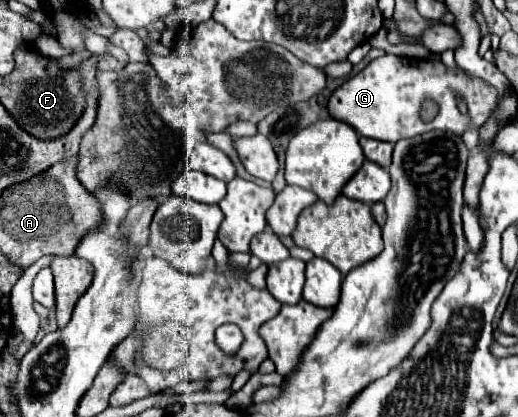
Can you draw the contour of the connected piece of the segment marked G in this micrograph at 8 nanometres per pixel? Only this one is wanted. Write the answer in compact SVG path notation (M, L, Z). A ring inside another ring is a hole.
M385 54L369 62L357 76L341 84L329 98L329 114L337 120L347 122L357 130L359 136L399 142L401 138L413 138L431 130L453 132L463 136L469 128L481 128L489 114L499 102L499 92L479 78L467 76L465 70L447 68L441 60L417 60ZM457 96L463 96L469 112L461 114L457 108ZM431 98L439 104L439 116L431 122L419 118L421 102Z

